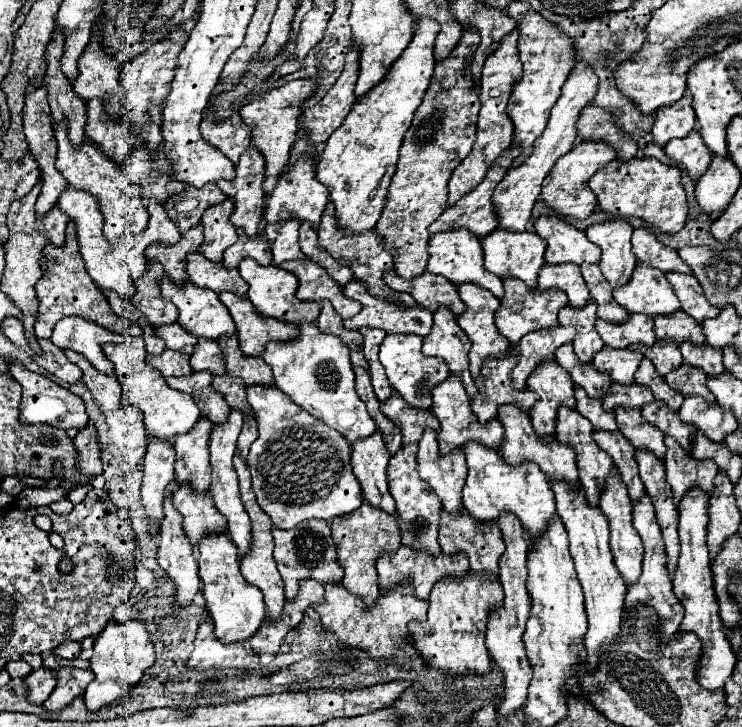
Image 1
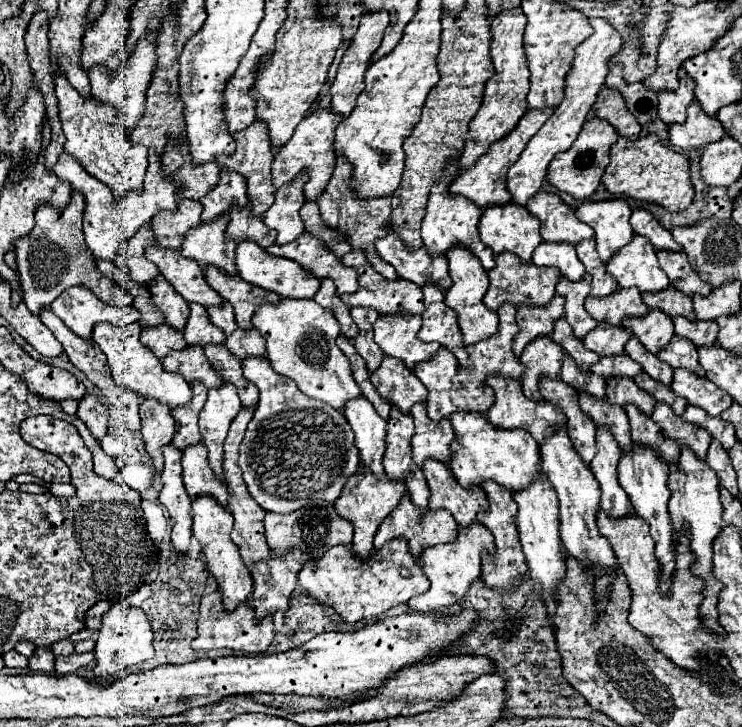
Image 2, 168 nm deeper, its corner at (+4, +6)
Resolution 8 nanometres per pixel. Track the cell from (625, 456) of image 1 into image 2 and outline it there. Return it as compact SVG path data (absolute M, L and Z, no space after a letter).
M579 394L579 404L581 404L581 410L595 422L597 428L607 428L613 434L623 454L631 452L633 442L629 434L629 420L621 406L613 406L605 400L589 398L587 394Z

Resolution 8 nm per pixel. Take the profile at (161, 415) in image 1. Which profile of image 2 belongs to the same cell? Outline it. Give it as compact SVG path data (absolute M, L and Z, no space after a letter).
M103 322L93 328L93 342L97 342L99 348L103 350L103 354L107 356L107 362L111 366L115 382L119 386L131 390L141 400L153 398L159 404L165 404L169 408L189 404L191 402L191 386L185 382L183 376L165 372L161 366L161 360L155 358L155 354L139 342L139 334L141 334L139 322L133 322L123 328L115 328L115 326L109 326L107 322Z

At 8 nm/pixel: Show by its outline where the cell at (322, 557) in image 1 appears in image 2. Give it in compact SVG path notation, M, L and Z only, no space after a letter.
M311 502L303 506L301 510L295 510L293 514L285 514L285 516L267 512L263 522L265 522L267 544L275 556L289 554L291 550L301 550L301 552L307 552L313 560L317 560L321 554L325 554L333 546L349 546L353 538L351 524L339 518L333 504L329 502Z

